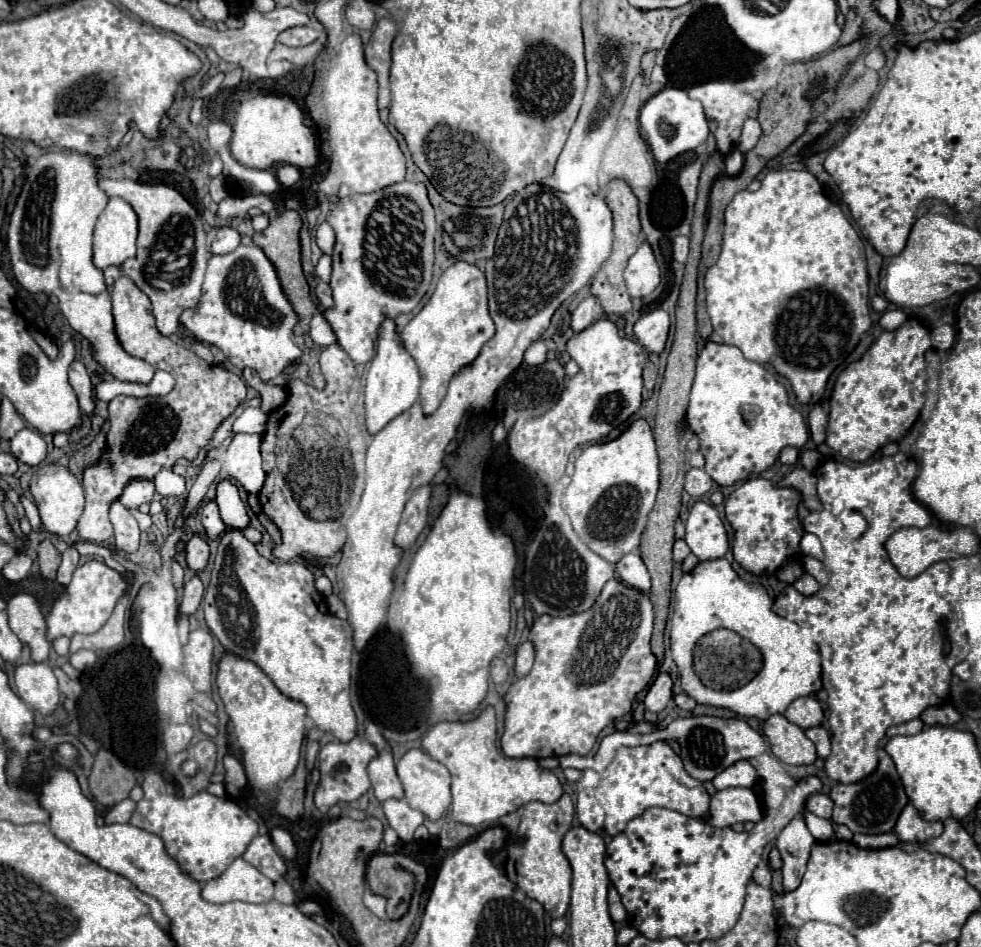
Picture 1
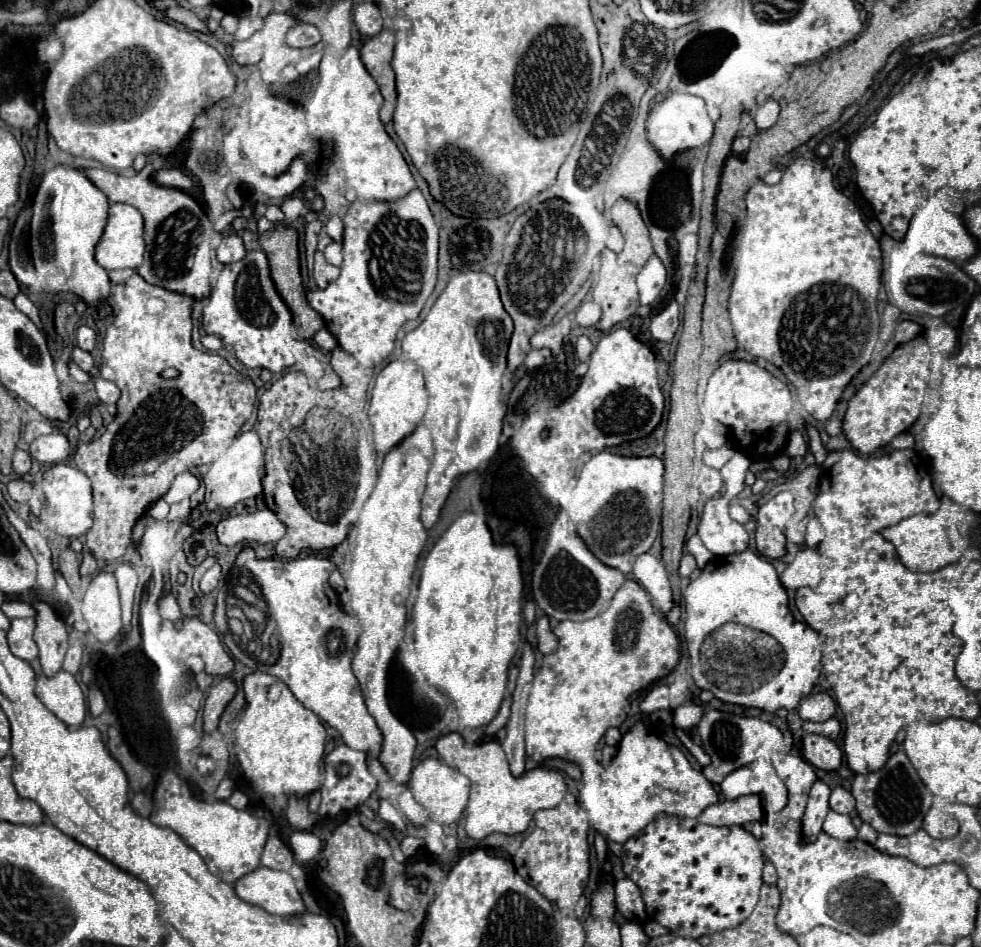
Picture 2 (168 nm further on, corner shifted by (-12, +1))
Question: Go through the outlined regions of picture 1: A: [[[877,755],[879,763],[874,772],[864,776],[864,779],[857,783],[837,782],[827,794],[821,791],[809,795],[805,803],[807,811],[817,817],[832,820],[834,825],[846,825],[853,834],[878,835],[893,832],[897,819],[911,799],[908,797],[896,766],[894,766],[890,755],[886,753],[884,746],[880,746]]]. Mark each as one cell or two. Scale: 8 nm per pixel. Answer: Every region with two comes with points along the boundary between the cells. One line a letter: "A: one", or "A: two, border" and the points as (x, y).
A: two, border (828, 793), (829, 798), (833, 802), (831, 819)

